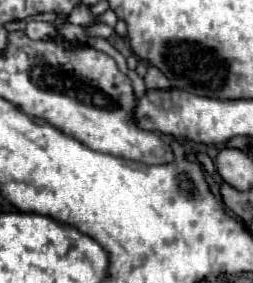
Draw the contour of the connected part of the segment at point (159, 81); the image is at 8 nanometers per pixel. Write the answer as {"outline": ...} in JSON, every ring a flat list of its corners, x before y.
{"outline":[[148,67,144,83,146,83,146,89,168,89,170,87,170,81,156,67]]}

